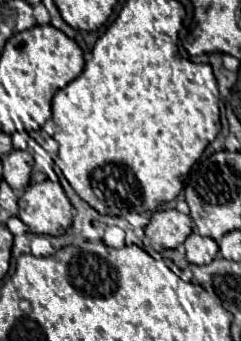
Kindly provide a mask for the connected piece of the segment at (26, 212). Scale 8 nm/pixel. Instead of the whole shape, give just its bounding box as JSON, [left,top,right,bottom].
[18,182,72,236]

